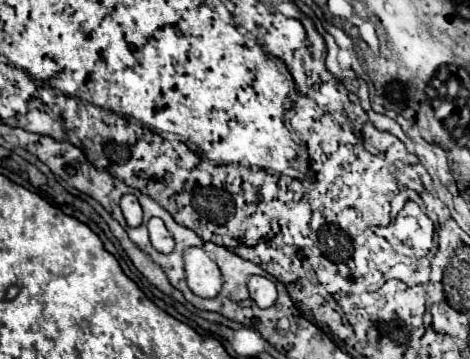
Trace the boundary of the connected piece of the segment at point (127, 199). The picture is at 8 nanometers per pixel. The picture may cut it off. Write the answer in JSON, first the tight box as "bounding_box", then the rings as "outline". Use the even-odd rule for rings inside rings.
{"bounding_box":[121,194,143,226],"outline":[[[125,194],[121,198],[121,210],[127,220],[127,226],[139,226],[143,222],[143,210],[139,200],[133,194]]]}

